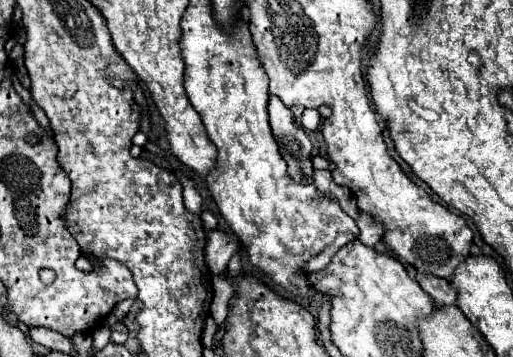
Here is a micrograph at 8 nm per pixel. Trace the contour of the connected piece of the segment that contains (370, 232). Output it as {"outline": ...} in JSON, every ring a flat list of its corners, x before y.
{"outline":[[359,213,357,217,357,227,359,227,359,239,373,247,381,237,383,237,383,225,379,223,379,219,375,219,373,215,367,215,367,213]]}

